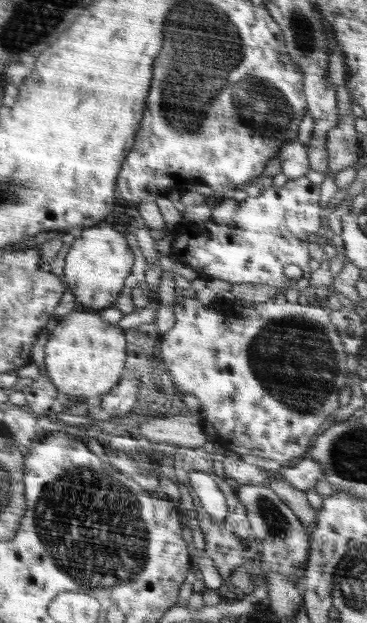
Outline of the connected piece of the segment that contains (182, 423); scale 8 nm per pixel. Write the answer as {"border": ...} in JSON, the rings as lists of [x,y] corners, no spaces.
{"border":[[[155,415],[138,426],[138,438],[150,447],[163,444],[178,444],[178,446],[204,446],[204,424],[198,416],[164,416]]]}

